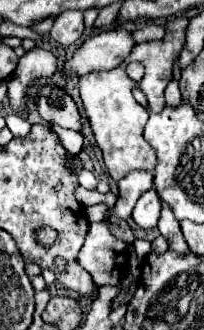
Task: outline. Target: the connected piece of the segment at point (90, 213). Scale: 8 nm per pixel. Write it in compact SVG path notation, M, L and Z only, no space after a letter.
M96 204L85 209L85 214L87 214L87 220L90 223L103 221L105 213L107 211L107 206L105 204Z

